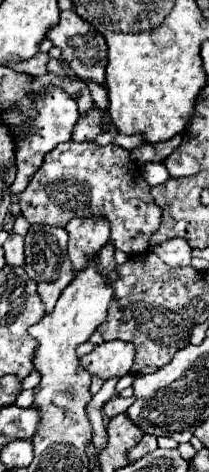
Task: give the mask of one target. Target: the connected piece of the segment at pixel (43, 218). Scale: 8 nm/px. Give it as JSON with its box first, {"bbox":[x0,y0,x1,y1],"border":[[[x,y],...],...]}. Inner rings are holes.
{"bbox":[18,141,160,255],"border":[[[66,141],[54,147],[50,155],[46,155],[42,167],[32,175],[30,185],[18,195],[22,215],[28,223],[44,223],[44,225],[60,225],[64,227],[70,217],[86,217],[86,215],[104,215],[110,221],[114,247],[124,251],[126,255],[138,255],[148,251],[150,235],[160,227],[160,207],[154,203],[150,195],[150,185],[144,181],[142,171],[136,161],[130,159],[130,153],[118,145],[100,147],[94,141]]]}

